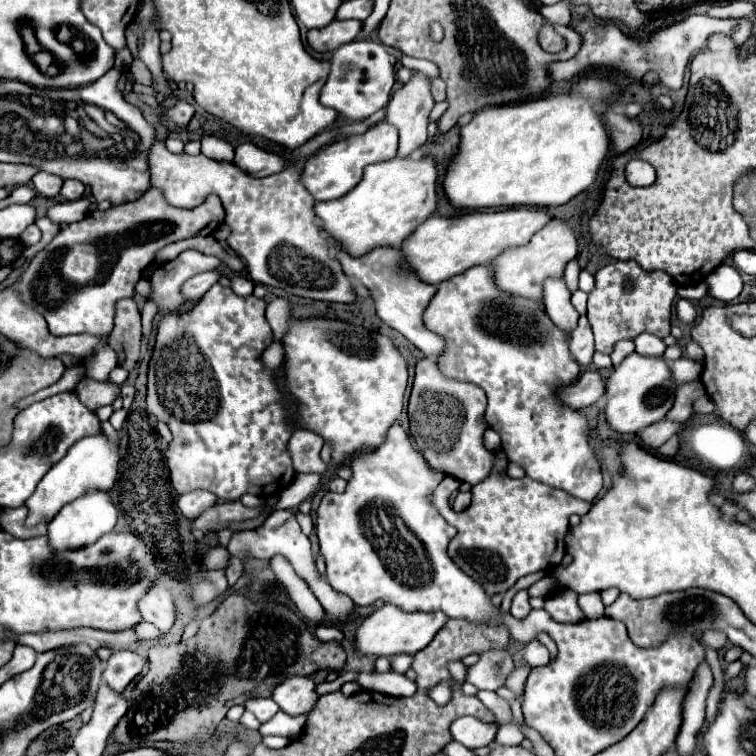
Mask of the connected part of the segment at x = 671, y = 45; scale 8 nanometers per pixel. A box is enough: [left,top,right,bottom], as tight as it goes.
[548,16,754,90]

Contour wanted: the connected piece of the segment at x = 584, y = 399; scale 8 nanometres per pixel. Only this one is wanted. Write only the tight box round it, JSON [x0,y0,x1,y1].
[560,370,606,410]

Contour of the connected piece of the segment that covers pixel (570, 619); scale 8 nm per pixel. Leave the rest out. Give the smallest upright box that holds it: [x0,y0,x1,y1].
[544,588,584,624]

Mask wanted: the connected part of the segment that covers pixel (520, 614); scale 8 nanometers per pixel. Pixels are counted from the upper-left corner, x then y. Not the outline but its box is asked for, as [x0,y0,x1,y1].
[512,590,530,618]

